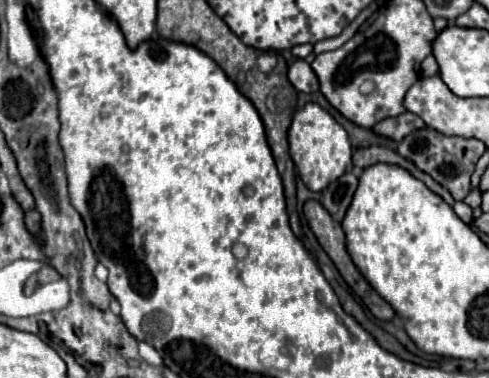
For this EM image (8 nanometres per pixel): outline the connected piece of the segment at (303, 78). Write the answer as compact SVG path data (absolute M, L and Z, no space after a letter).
M298 59L298 61L294 61L294 63L290 65L290 69L288 69L288 79L290 79L290 83L292 83L298 91L302 91L302 93L314 93L314 91L318 91L318 87L320 87L316 73L312 71L312 67L310 67L304 59Z

